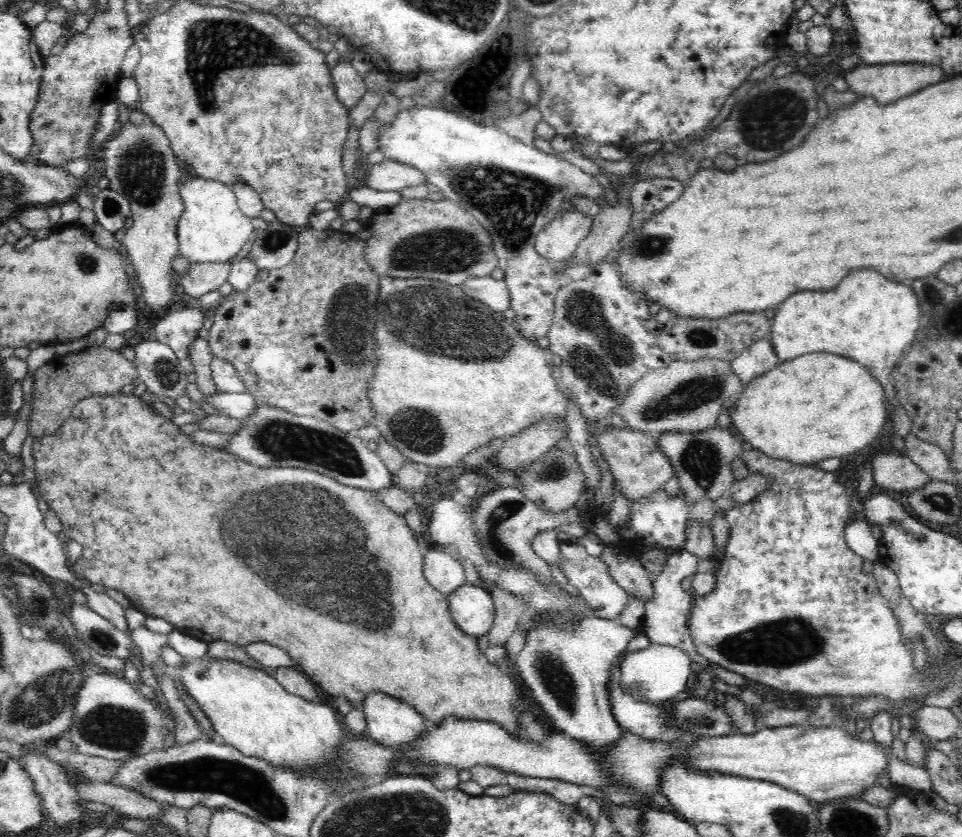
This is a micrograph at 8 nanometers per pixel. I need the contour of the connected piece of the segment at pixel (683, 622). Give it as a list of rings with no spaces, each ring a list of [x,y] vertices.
[[[686,549],[679,550],[678,552],[669,555],[666,562],[666,568],[653,578],[653,595],[651,599],[645,602],[645,616],[642,622],[642,630],[650,642],[654,644],[667,644],[680,648],[692,659],[692,662],[698,662],[706,668],[706,672],[702,674],[694,674],[688,689],[694,692],[694,696],[699,696],[700,699],[706,699],[706,695],[710,689],[714,689],[714,678],[717,676],[714,671],[709,667],[710,662],[704,658],[704,655],[698,653],[690,631],[688,630],[688,614],[691,612],[692,601],[687,598],[687,592],[682,589],[682,580],[686,576],[692,576],[696,573],[698,568],[698,556],[688,552]]]

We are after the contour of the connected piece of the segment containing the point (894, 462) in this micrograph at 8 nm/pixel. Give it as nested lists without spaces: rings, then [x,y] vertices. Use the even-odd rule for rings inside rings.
[[[893,452],[876,455],[869,466],[874,473],[874,483],[883,489],[892,489],[902,495],[928,486],[932,477],[926,475],[907,455]]]

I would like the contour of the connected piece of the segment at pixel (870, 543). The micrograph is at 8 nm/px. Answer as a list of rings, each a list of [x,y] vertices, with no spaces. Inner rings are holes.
[[[855,520],[844,528],[844,538],[852,551],[864,560],[876,562],[880,552],[880,539],[875,538],[868,522]]]

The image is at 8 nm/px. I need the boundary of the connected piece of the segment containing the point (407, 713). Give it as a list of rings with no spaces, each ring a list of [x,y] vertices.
[[[370,694],[366,696],[362,709],[367,723],[366,734],[388,748],[406,750],[410,742],[424,734],[424,718],[398,698]]]

